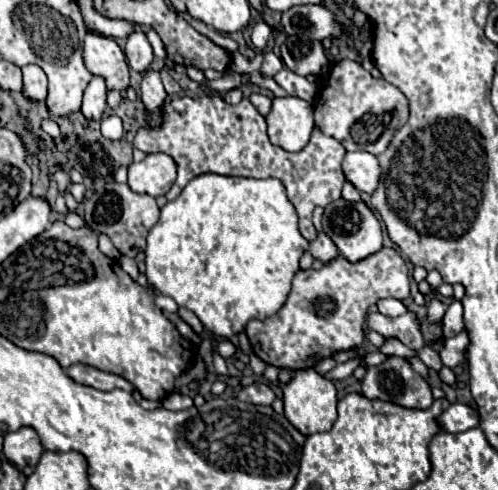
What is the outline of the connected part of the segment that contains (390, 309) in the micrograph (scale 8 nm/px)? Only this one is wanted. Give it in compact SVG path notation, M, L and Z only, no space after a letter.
M395 298L379 300L379 302L377 302L377 310L379 310L381 314L385 314L385 316L391 316L391 318L401 316L401 314L407 312L407 308L403 306L403 302L401 302L401 300L395 300Z

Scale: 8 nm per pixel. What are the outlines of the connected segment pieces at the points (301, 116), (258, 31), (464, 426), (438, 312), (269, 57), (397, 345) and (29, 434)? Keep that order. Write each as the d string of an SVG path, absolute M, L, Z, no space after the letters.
M273 98L271 110L265 116L271 144L289 152L299 152L313 132L313 106L301 98Z
M263 20L259 21L253 28L251 34L251 41L256 47L257 51L263 50L263 48L267 44L267 40L271 35L271 28L270 26Z
M451 404L439 418L439 424L445 432L457 434L479 426L479 412L469 408L467 404Z
M433 298L427 306L427 315L429 321L431 323L440 321L443 318L447 308L448 306L446 304L439 302L435 298Z
M269 52L269 54L265 54L265 56L263 56L261 74L263 74L265 78L273 78L281 68L283 68L283 62L281 62L281 60L279 60L279 56L275 56L273 52Z
M397 339L388 340L381 348L378 348L377 350L387 355L396 355L400 357L410 358L413 356L417 356L414 350L407 348L407 346L405 346Z
M19 428L15 432L5 434L3 454L17 468L23 470L25 466L37 466L41 452L43 446L39 442L39 434L33 428Z

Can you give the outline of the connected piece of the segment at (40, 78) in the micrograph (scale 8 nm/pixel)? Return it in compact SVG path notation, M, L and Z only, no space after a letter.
M35 64L23 66L21 70L23 70L23 94L33 102L45 100L45 94L47 94L47 76L45 76L45 72Z

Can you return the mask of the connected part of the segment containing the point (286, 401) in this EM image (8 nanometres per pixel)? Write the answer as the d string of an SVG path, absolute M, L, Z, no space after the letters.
M313 368L297 370L293 380L283 388L283 406L285 406L285 418L303 436L325 432L325 430L331 430L333 422L337 420L337 390L331 380L325 380Z

